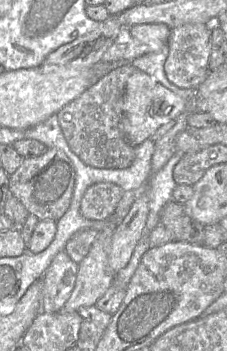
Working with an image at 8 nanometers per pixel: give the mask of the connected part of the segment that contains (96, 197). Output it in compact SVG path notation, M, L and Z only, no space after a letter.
M114 183L91 185L82 197L80 213L89 220L108 220L113 216L123 194L122 188Z

